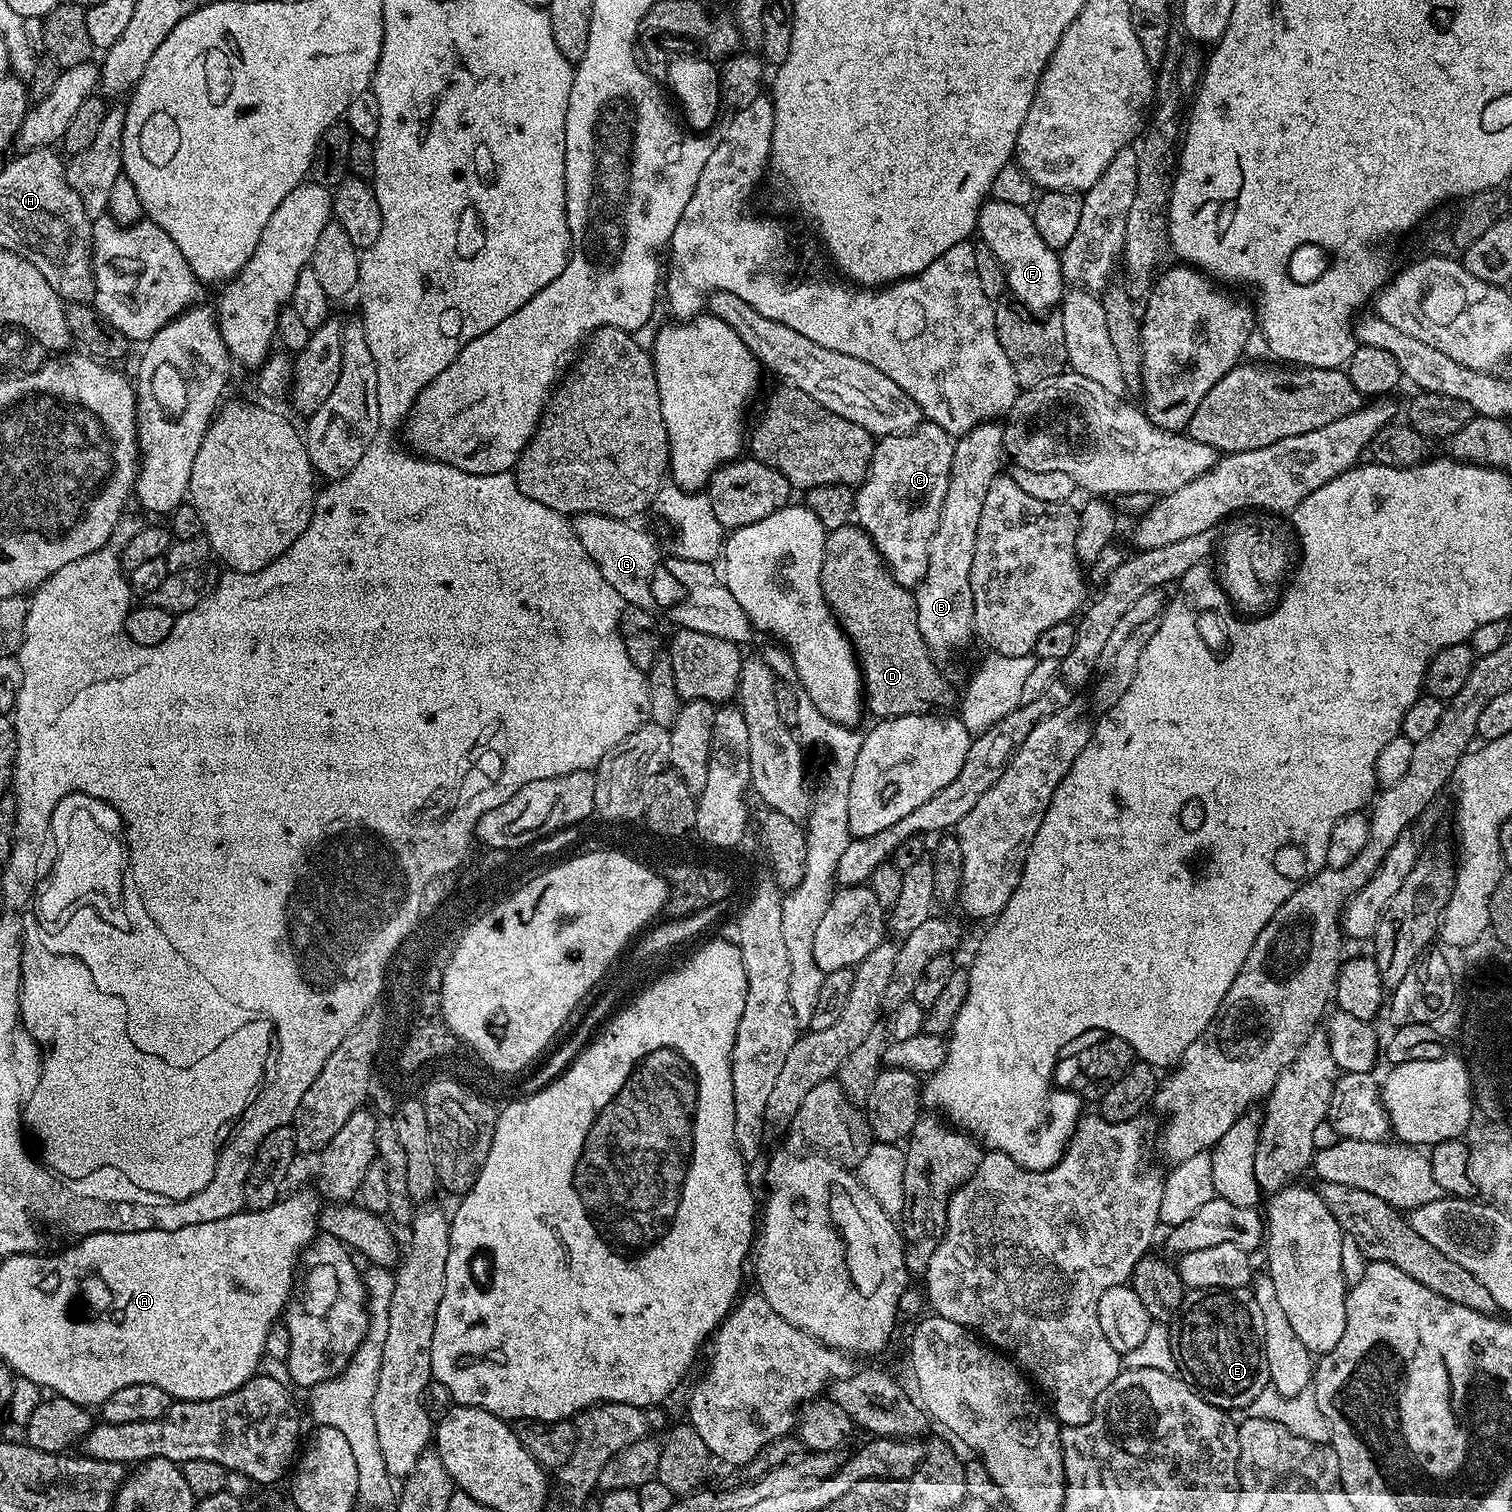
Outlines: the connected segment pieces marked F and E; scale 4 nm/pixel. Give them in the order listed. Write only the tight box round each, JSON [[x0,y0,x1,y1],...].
[[976,198,1066,313],[1174,1288,1269,1410]]

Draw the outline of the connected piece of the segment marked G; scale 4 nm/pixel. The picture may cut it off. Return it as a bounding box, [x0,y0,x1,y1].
[575,512,660,609]

